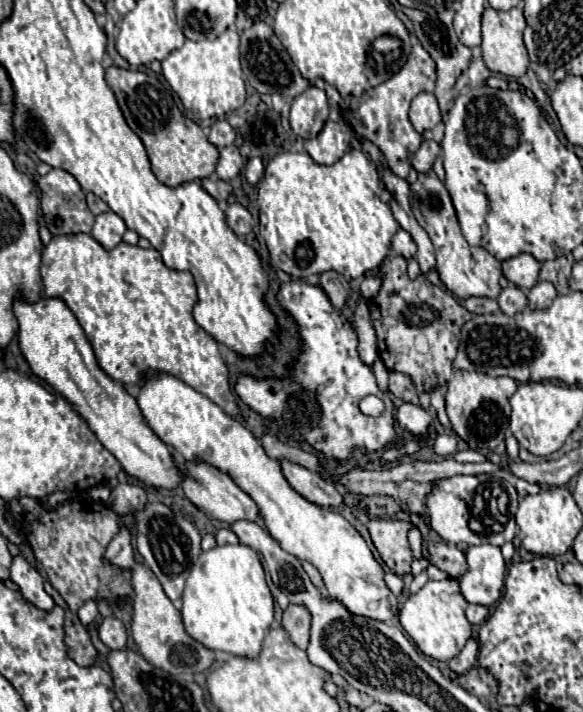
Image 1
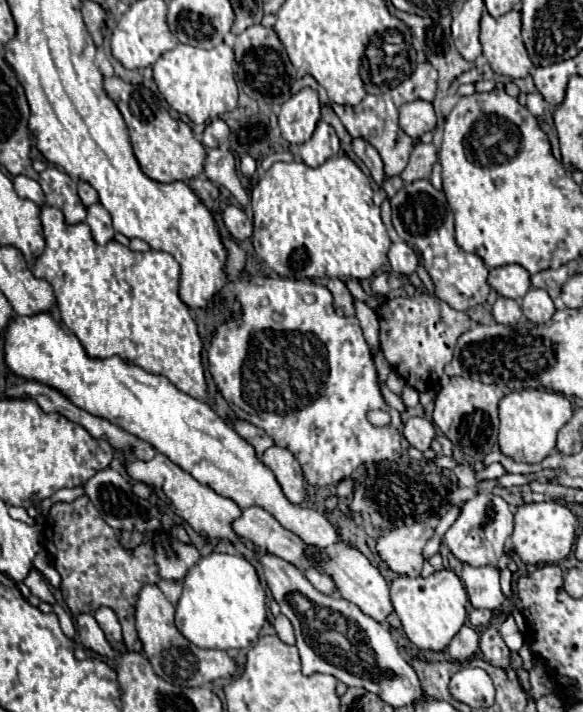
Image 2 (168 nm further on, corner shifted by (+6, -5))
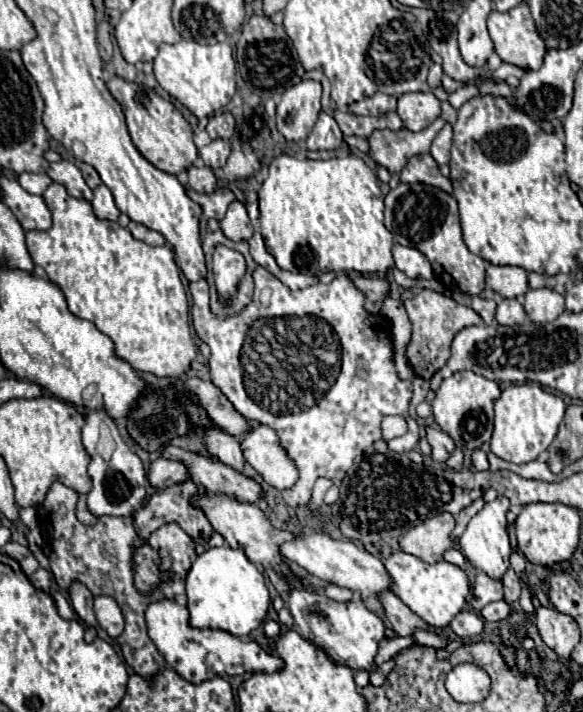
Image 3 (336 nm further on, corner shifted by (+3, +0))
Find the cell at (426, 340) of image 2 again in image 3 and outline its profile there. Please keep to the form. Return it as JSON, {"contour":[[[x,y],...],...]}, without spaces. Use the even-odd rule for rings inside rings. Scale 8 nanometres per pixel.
{"contour":[[[423,289],[419,295],[405,301],[405,309],[407,309],[409,321],[413,325],[411,343],[407,345],[407,359],[413,365],[415,375],[419,375],[423,379],[431,379],[431,375],[447,363],[449,345],[451,345],[453,337],[463,327],[483,325],[483,319],[471,307],[459,305],[451,297],[447,297],[443,293],[437,293],[437,291],[431,291],[431,289]]]}

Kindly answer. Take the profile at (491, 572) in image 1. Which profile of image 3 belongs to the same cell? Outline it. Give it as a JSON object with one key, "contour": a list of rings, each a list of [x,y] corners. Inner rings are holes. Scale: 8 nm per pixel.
{"contour":[[[479,571],[475,585],[473,585],[473,601],[471,601],[473,609],[481,611],[487,603],[501,601],[501,599],[503,599],[503,583],[495,581],[487,573]]]}

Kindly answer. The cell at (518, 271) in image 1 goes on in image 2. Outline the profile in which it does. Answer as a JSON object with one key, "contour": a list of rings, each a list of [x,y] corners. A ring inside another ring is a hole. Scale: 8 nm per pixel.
{"contour":[[[508,264],[500,268],[490,268],[488,284],[504,298],[518,300],[530,290],[530,274],[518,266],[518,264]]]}

